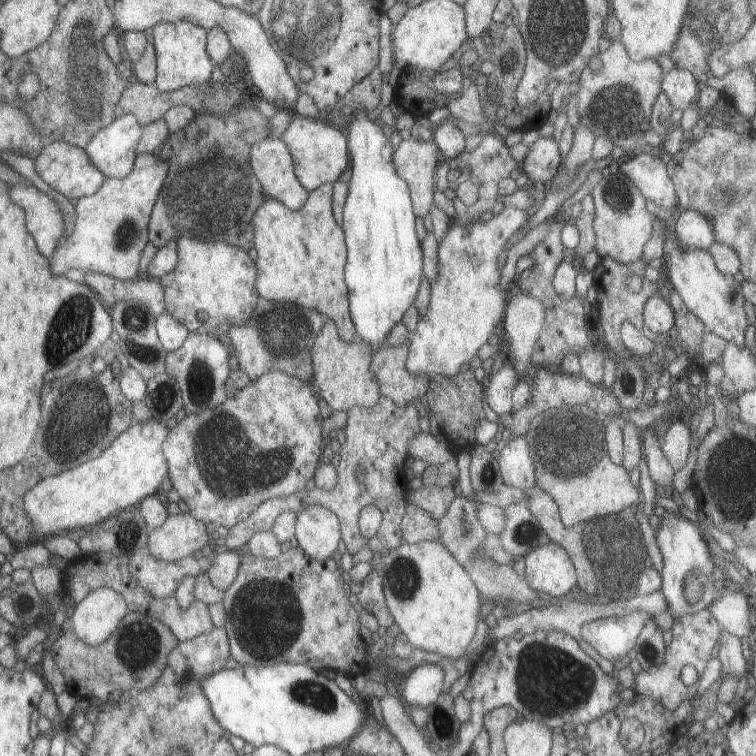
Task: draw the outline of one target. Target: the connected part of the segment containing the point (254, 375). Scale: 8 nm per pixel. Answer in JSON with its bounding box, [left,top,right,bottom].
[229,298,325,382]

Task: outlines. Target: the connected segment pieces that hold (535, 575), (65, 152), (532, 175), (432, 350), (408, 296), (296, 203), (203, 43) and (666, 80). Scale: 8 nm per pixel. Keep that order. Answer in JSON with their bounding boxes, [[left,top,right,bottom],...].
[[523,542,577,600],[35,142,109,200],[519,138,561,186],[405,206,529,376],[343,110,425,350],[251,138,309,210],[151,20,217,92],[661,70,699,112]]

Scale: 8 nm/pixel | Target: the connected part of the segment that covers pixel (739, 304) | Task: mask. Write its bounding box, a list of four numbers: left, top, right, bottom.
[663,230,747,348]

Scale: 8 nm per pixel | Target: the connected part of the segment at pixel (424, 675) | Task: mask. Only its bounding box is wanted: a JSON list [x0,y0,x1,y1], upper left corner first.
[401,664,445,708]

